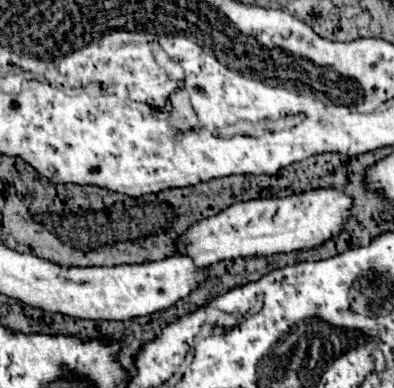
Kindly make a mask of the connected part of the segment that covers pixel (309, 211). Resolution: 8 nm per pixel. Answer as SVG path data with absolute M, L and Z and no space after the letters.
M318 189L284 199L252 199L234 203L200 225L188 229L188 249L180 249L200 267L208 267L222 259L238 259L248 255L276 255L300 249L312 249L326 239L338 235L350 219L352 199L336 189Z

